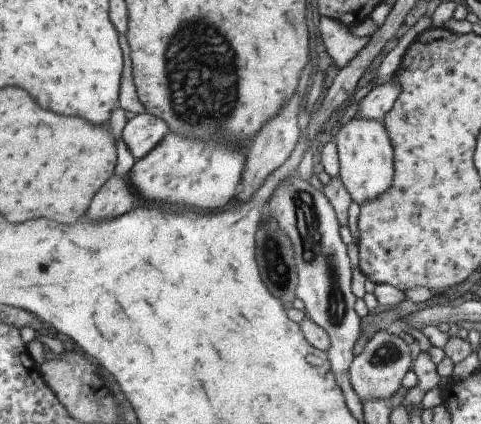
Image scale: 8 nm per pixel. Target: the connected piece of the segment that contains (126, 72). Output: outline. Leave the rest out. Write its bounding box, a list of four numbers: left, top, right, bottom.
[118,34,146,115]

